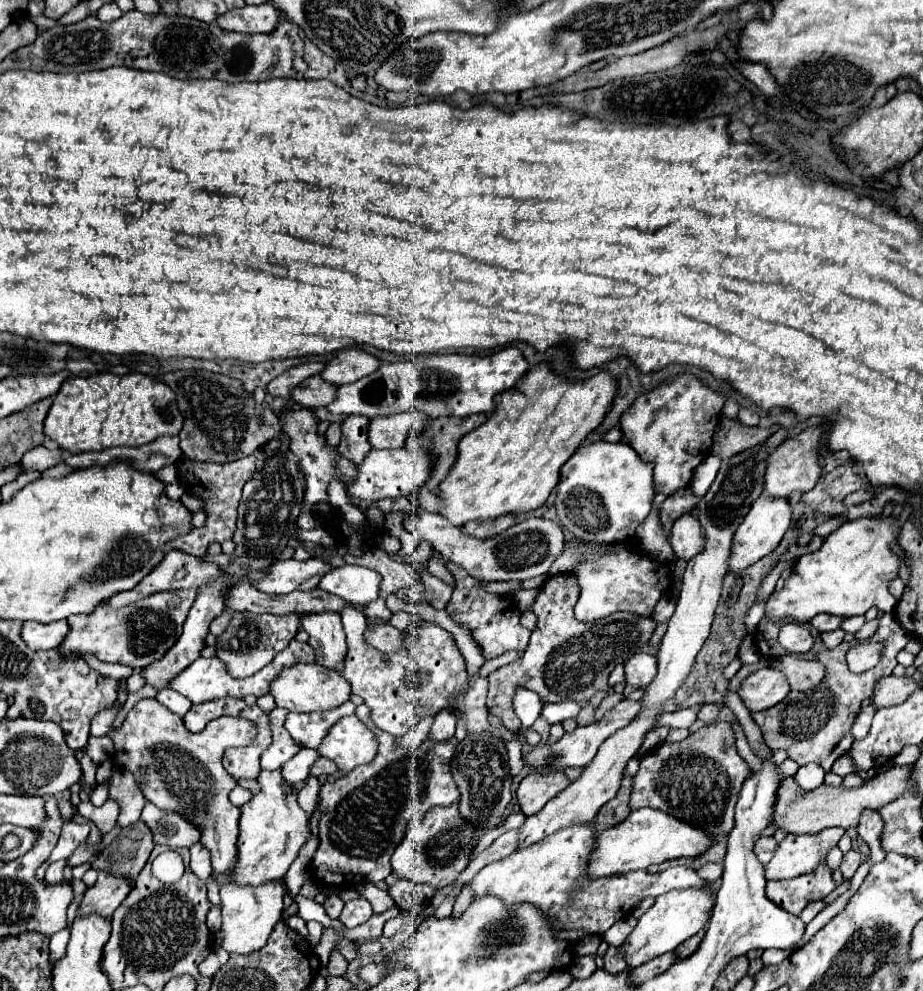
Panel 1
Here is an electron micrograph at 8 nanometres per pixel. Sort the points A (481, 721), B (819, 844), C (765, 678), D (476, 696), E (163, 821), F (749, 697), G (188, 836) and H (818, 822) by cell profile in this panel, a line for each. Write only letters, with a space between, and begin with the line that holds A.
A D
B
C F
E G
H

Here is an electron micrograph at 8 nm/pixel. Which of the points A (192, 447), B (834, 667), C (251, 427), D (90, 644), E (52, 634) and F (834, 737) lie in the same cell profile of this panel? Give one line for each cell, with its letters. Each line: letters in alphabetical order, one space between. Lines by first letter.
A C
B F
D
E

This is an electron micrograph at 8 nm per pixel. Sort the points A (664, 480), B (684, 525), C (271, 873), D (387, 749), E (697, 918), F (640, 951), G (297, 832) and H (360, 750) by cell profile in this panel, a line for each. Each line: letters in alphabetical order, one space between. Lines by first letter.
A
B
C G
D
E F
H

